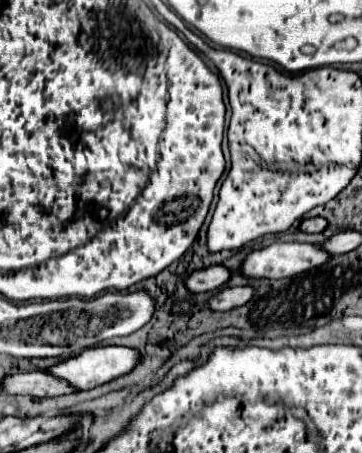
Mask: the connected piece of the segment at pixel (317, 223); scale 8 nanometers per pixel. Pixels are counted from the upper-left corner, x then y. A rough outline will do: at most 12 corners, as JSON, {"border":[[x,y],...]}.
{"border":[[322,217],[302,219],[298,229],[320,233],[326,225]]}

